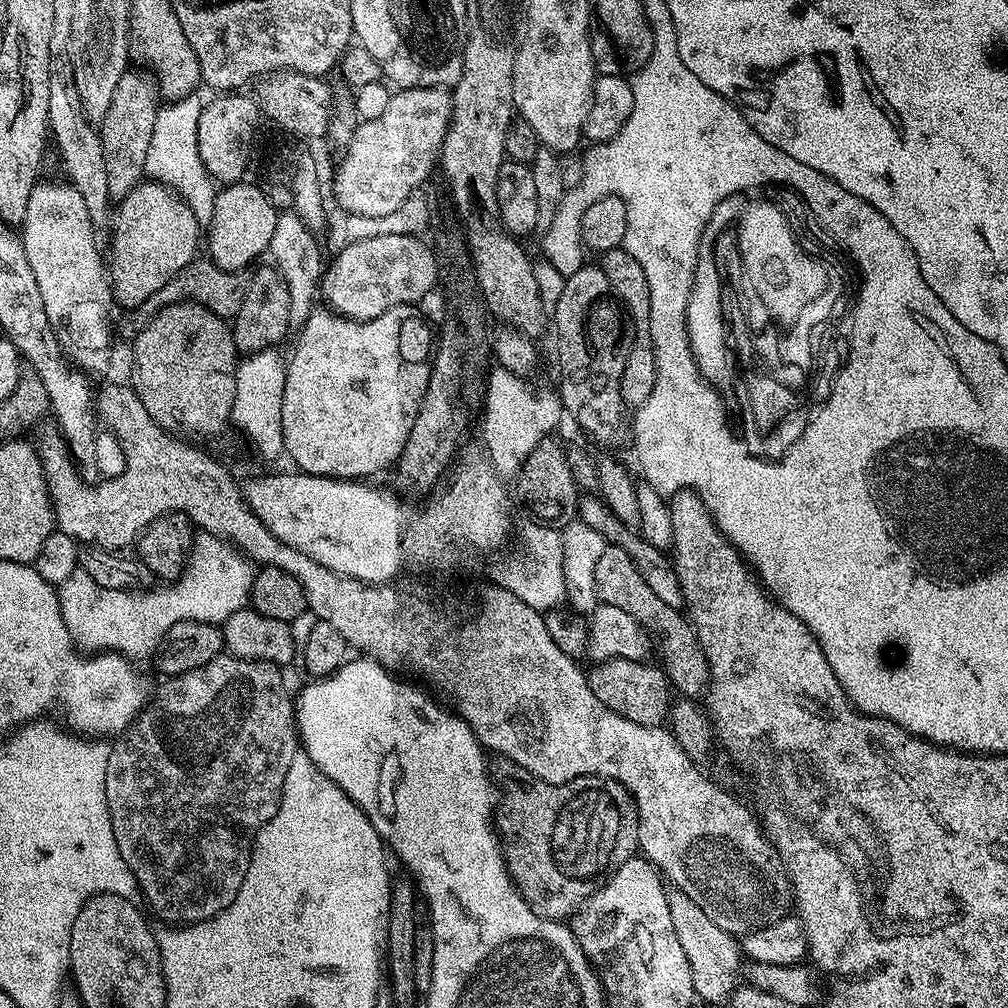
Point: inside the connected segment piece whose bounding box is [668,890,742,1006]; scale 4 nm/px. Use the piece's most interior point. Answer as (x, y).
(714, 955)

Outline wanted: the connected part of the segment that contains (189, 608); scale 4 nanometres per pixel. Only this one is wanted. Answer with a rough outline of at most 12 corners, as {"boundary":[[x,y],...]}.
{"boundary":[[199,533],[184,574],[110,590],[59,585],[77,649],[151,657],[174,622],[247,607],[253,563]]}

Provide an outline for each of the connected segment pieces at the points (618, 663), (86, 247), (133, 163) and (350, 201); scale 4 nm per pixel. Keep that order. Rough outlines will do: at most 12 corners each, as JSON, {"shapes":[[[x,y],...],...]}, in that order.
{"shapes":[[[606,660],[587,673],[602,706],[659,728],[670,681],[643,660]],[[44,178],[22,225],[65,356],[104,372],[110,272],[86,202]],[[129,70],[98,124],[106,187],[123,200],[145,179],[162,106],[155,79]],[[393,91],[357,123],[332,192],[394,214],[437,167],[452,94]]]}

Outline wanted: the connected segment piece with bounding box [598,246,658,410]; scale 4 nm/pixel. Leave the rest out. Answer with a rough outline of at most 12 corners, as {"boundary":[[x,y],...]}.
{"boundary":[[623,246],[598,263],[634,325],[622,398],[642,407],[658,378],[650,286]]}

